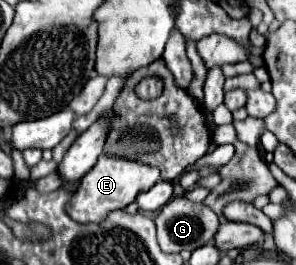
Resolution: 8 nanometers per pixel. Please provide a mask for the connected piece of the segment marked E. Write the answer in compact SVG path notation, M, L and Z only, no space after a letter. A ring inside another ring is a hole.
M101 156L97 164L81 178L79 188L75 190L69 206L65 206L67 214L75 222L103 222L109 212L123 210L131 202L135 202L137 194L149 190L159 180L159 170L153 166L145 166L133 160L115 158L115 156Z

